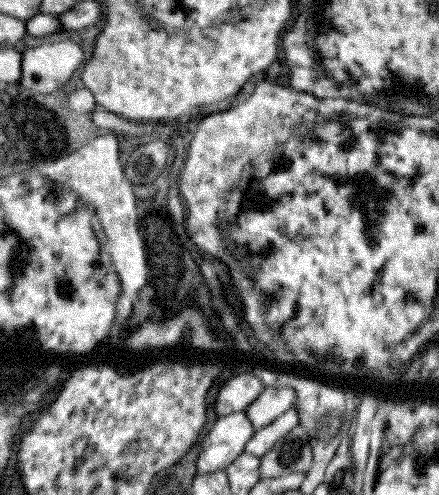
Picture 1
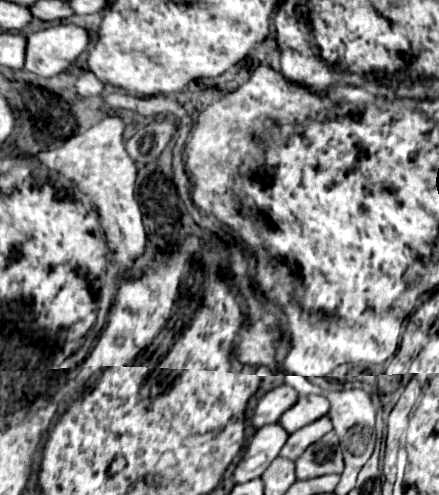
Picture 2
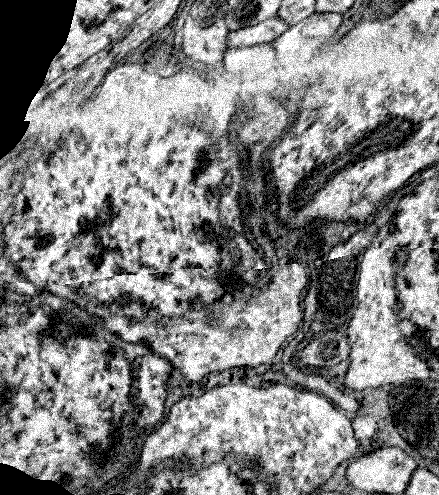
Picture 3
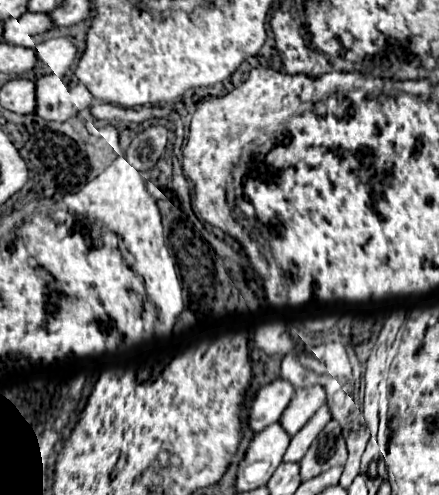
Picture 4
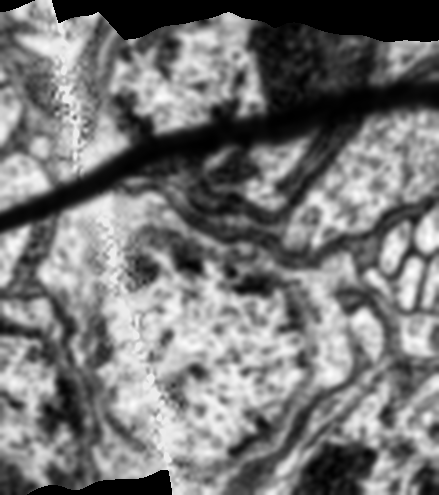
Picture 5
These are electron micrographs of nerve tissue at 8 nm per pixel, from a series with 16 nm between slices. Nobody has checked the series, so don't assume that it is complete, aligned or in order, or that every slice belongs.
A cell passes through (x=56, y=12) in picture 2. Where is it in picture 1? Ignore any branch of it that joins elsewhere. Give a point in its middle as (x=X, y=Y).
(x=40, y=25)

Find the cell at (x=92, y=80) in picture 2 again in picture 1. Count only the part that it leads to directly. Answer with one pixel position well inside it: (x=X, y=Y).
(x=82, y=101)

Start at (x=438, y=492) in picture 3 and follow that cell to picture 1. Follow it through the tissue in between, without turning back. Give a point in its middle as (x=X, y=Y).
(x=4, y=65)

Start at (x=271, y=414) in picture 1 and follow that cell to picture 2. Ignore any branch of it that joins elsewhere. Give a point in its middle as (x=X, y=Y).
(x=309, y=409)

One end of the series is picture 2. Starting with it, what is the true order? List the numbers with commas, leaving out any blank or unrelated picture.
2, 5, 3, 4, 1

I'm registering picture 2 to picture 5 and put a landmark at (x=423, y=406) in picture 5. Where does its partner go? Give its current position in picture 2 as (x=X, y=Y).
(x=418, y=402)

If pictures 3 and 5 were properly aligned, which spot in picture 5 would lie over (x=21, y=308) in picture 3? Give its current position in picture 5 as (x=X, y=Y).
(x=74, y=453)

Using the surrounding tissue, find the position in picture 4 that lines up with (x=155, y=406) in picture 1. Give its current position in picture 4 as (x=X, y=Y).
(x=181, y=418)

